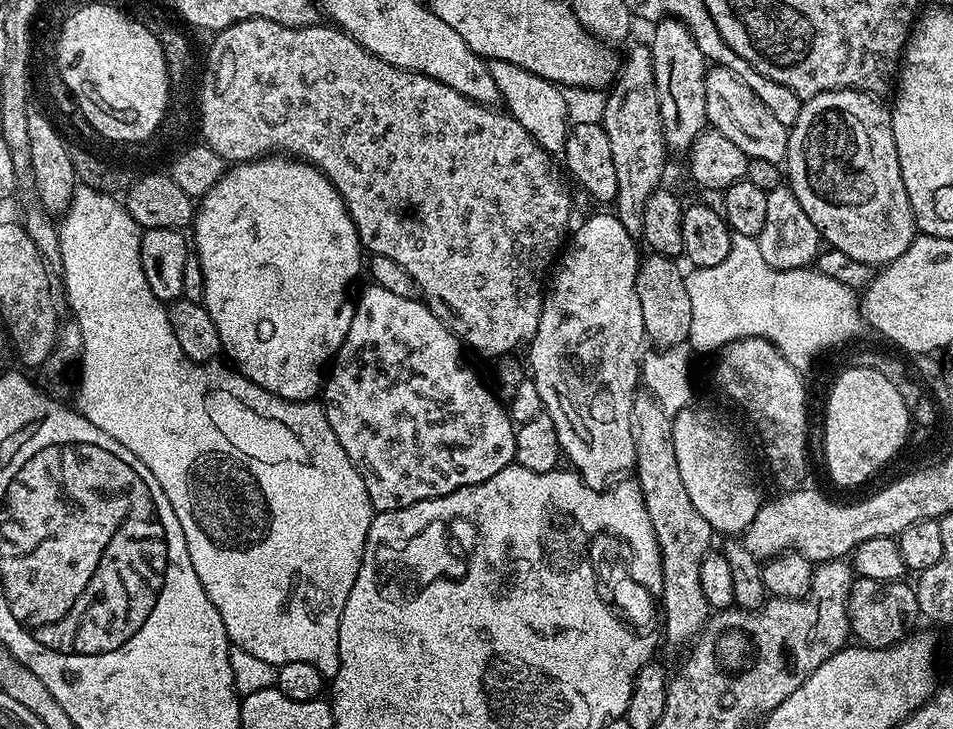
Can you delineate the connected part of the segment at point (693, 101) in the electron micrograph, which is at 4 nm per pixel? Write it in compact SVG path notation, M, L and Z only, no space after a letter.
M665 18L655 21L650 39L652 49L654 82L657 83L658 103L661 106L662 133L665 135L667 147L674 153L687 153L691 148L694 138L709 127L708 115L706 114L706 82L704 78L708 73L709 65L704 59L702 50L698 50L698 42L694 42L694 34L690 34L681 20Z

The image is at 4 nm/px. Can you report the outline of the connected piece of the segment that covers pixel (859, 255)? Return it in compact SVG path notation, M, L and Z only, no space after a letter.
M835 88L803 101L798 114L798 122L794 122L791 128L788 129L788 159L786 161L787 187L791 188L794 198L798 198L798 206L802 206L802 210L806 210L807 216L810 217L810 222L814 222L814 226L820 232L821 237L833 249L850 255L850 257L857 259L858 262L871 266L889 264L902 254L906 254L910 242L918 234L916 219L910 206L910 198L906 194L906 186L902 182L902 170L898 166L898 146L894 146L892 114L886 104L884 108L884 104L880 100L883 99L877 98L870 92L861 92L859 88Z

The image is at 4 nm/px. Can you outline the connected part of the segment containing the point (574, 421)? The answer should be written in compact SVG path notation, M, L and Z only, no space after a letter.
M608 210L596 211L600 212L594 213L589 220L582 221L580 229L577 232L575 229L571 233L570 244L572 240L572 249L568 253L565 251L559 257L558 267L555 269L555 272L557 271L556 277L554 277L554 272L544 294L544 304L540 308L540 317L538 318L538 330L532 335L526 351L528 351L528 364L532 367L530 378L538 386L538 398L542 398L542 402L544 403L543 411L554 422L554 430L558 434L558 442L560 443L563 459L565 461L569 460L572 463L569 465L575 471L579 472L580 477L590 487L603 489L613 478L624 474L619 474L619 472L624 472L627 468L629 471L636 462L634 439L630 428L631 406L633 397L638 392L638 385L641 383L641 357L642 349L645 347L643 344L646 344L646 337L644 334L644 323L642 322L642 306L638 302L638 290L636 289L636 271L640 268L640 261L642 259L640 254L636 254L636 242L629 235L626 228L622 226L622 222L619 221L619 218L615 214Z

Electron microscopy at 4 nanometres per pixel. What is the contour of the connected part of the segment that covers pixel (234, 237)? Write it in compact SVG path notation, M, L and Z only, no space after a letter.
M269 154L259 160L233 163L225 171L224 177L205 196L199 197L198 207L195 209L194 219L190 225L190 240L194 245L194 259L202 266L202 282L204 283L202 303L204 309L210 314L210 318L214 318L214 326L220 339L223 355L225 357L228 355L233 360L229 361L246 379L262 386L262 390L270 390L270 394L278 398L316 400L322 392L322 373L342 346L346 338L346 330L350 330L354 300L351 295L348 297L348 287L351 286L352 279L360 272L360 252L362 253L362 245L354 222L348 213L348 207L344 205L344 199L338 194L335 186L312 164L287 154Z

